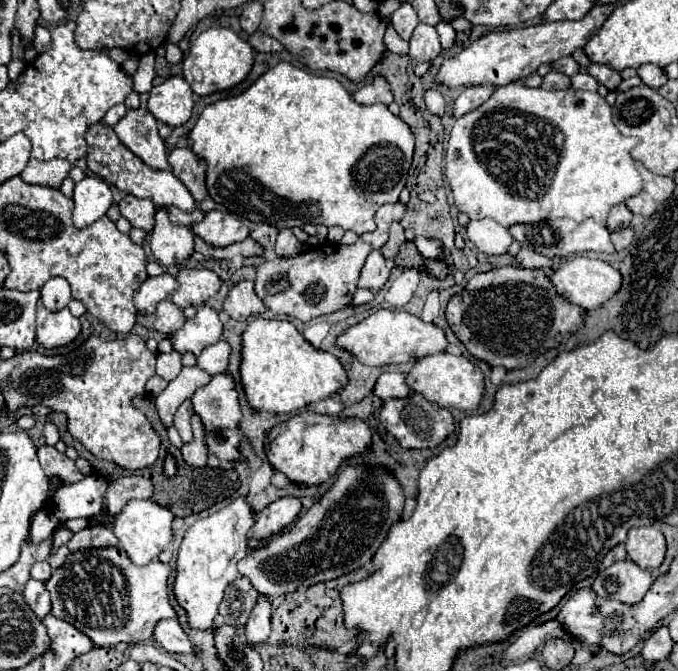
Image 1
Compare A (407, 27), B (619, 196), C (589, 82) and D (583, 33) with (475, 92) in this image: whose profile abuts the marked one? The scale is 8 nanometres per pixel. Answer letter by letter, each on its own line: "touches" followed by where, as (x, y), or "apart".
A: apart
B: touches (479, 106)
C: apart
D: touches (479, 84)

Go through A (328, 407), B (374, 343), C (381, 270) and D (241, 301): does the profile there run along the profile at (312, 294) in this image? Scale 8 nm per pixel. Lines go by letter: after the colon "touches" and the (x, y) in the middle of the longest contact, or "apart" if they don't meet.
A: apart
B: apart
C: touches (363, 265)
D: touches (258, 295)

